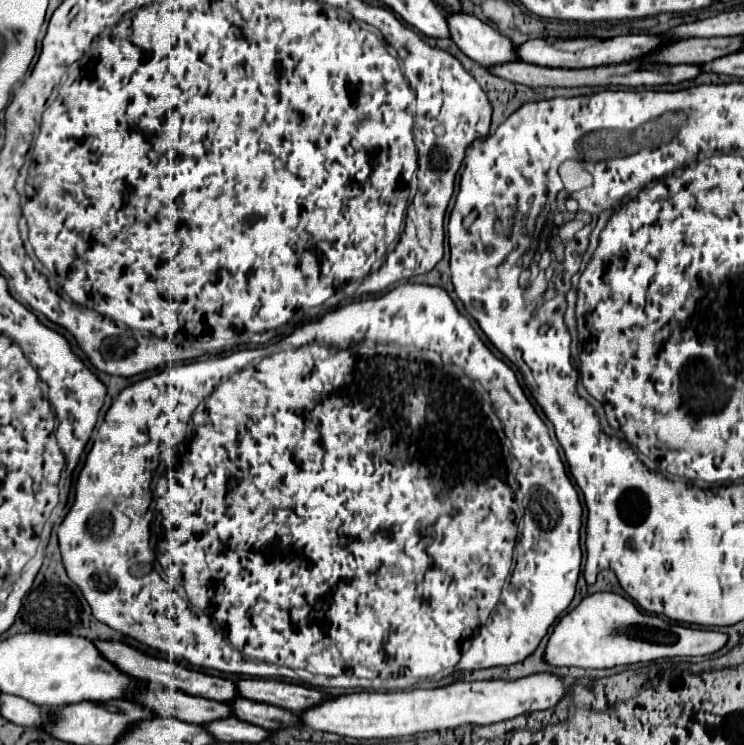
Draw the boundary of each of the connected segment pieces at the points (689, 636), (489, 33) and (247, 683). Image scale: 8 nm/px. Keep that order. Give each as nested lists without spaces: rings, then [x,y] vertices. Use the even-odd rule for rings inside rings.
[[[598,592],[584,598],[572,612],[568,612],[554,626],[554,632],[548,638],[544,650],[544,662],[554,668],[576,666],[584,670],[604,670],[636,662],[652,662],[658,658],[704,656],[720,650],[726,644],[726,640],[728,636],[722,632],[708,632],[674,624],[656,614],[642,612],[632,600],[620,594]]]
[[[454,12],[446,14],[446,22],[454,44],[478,64],[492,66],[518,60],[516,46],[506,36],[502,36],[498,30],[478,20],[476,16]]]
[[[238,680],[236,690],[242,698],[266,702],[290,712],[302,712],[304,708],[310,708],[326,698],[316,688],[298,686],[284,680]]]

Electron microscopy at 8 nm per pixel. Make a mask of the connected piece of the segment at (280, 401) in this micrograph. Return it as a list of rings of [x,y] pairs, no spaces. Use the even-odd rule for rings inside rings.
[[[400,284],[384,292],[382,296],[358,300],[340,306],[336,310],[330,310],[320,320],[300,326],[290,336],[286,336],[278,344],[268,346],[266,350],[264,348],[240,350],[224,358],[204,358],[188,364],[172,364],[160,374],[148,376],[124,388],[110,406],[110,410],[106,412],[104,424],[96,434],[86,464],[78,474],[74,504],[58,528],[62,562],[70,580],[82,590],[86,602],[90,604],[94,616],[100,622],[108,624],[110,628],[114,628],[124,636],[136,638],[138,642],[163,655],[166,653],[169,658],[184,659],[192,666],[200,668],[214,668],[226,674],[246,674],[254,678],[294,678],[298,680],[298,684],[307,684],[316,688],[366,690],[369,687],[369,690],[375,691],[395,691],[410,689],[425,680],[439,681],[443,678],[443,672],[444,677],[453,673],[456,664],[460,666],[460,670],[508,666],[522,662],[530,652],[534,652],[534,648],[544,638],[546,630],[570,606],[580,576],[582,504],[576,488],[572,486],[566,474],[564,464],[556,458],[556,446],[550,446],[550,440],[552,438],[548,434],[546,424],[540,420],[534,406],[526,398],[512,368],[500,358],[496,358],[490,352],[490,348],[478,338],[468,318],[464,318],[456,310],[448,292],[444,288],[428,284]],[[474,388],[486,388],[492,404],[488,402],[484,392],[472,392]],[[548,450],[554,456],[552,502],[550,502],[550,480],[548,480],[550,476]],[[162,458],[168,470],[164,476],[166,492],[156,490],[156,496],[160,496],[156,514],[162,516],[162,526],[164,526],[164,536],[158,544],[158,560],[166,568],[166,552],[168,552],[168,574],[174,580],[178,580],[178,584],[184,584],[186,600],[178,596],[174,588],[166,590],[168,584],[154,568],[156,554],[148,544],[150,522],[154,518],[150,510],[152,506],[150,484],[156,468],[162,464]],[[548,508],[556,510],[556,532],[558,532],[556,540],[554,540],[554,516],[550,516]],[[519,523],[522,524],[522,532],[520,532],[520,542],[516,544]],[[478,624],[482,624],[482,630],[478,632],[478,636],[474,636],[474,640],[466,646],[466,650],[462,650],[462,662],[460,662],[460,644],[472,638]]]

